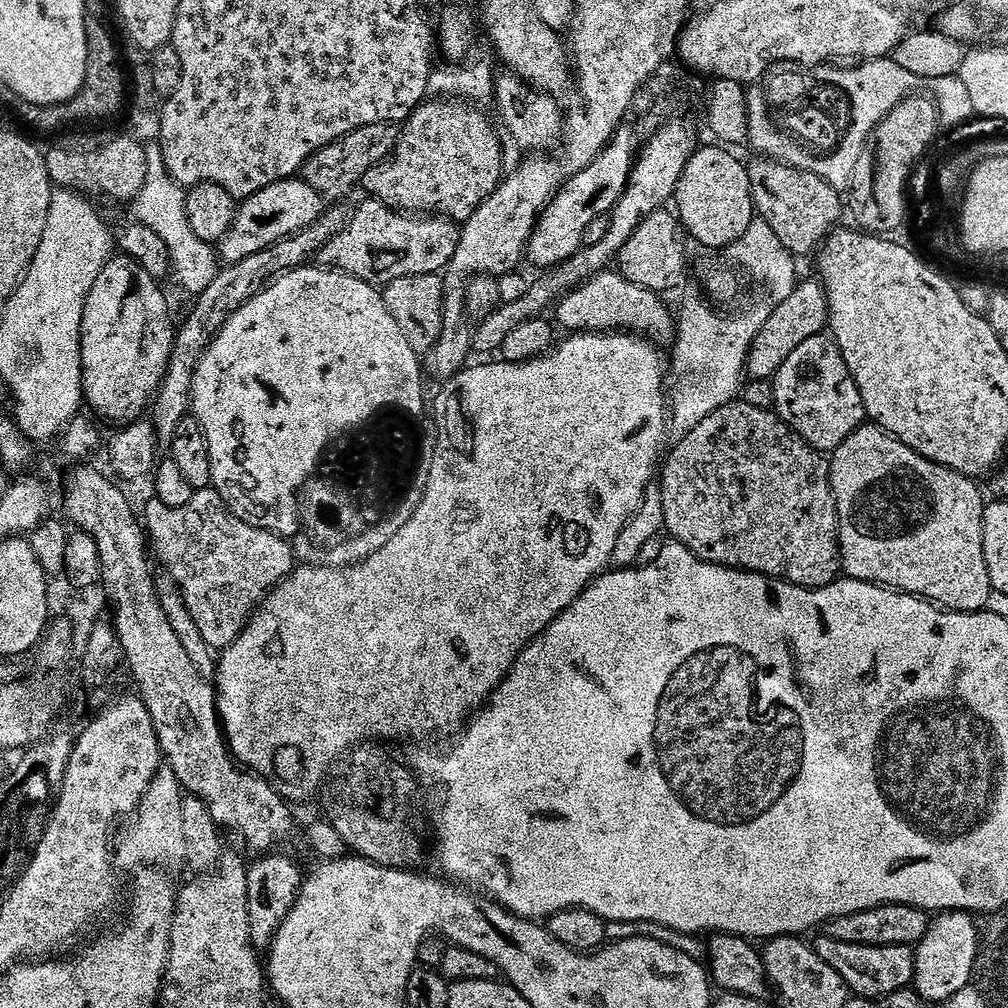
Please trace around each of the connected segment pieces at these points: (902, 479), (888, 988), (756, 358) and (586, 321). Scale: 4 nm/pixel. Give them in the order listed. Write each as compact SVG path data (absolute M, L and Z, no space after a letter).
M862 426L846 442L836 447L830 456L832 470L832 493L836 499L836 517L840 523L840 563L842 572L849 580L863 580L866 584L878 584L901 594L911 594L923 598L933 605L950 612L979 612L987 609L987 599L992 594L990 574L986 570L984 557L984 509L986 499L971 476L964 476L952 468L943 468L925 456L918 456L912 448L907 448L895 436L889 436L882 428Z
M823 934L817 936L814 947L818 958L822 958L822 962L826 962L826 966L834 966L834 970L838 970L838 974L842 974L842 982L846 982L849 993L876 1002L894 994L894 990L902 990L912 984L916 953L909 945L854 946L850 942L838 942Z
M801 279L796 289L786 298L786 302L779 304L770 314L770 318L758 330L754 342L750 346L746 372L753 380L772 380L776 371L806 342L806 338L821 335L828 328L828 296L824 292L824 285L819 279Z
M609 270L590 278L579 288L564 293L554 304L555 323L565 328L565 333L626 332L635 334L653 345L671 345L676 338L677 317L664 305L665 297L630 282L619 272Z

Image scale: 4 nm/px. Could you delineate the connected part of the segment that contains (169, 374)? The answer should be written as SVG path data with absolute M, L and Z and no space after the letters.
M336 202L325 207L324 212L310 226L293 236L278 238L266 250L258 250L258 254L250 254L250 258L242 258L242 262L221 267L216 273L214 282L206 286L195 297L195 304L185 318L181 328L177 329L173 337L171 358L166 366L167 370L162 378L161 386L153 401L151 423L156 430L157 437L171 438L175 436L183 420L189 415L191 407L191 387L196 363L204 355L204 349L212 342L213 336L224 327L228 317L237 312L242 305L254 299L259 292L263 292L270 278L279 278L285 272L291 272L305 267L319 252L321 246L334 238L334 234L341 232L350 219L350 208L347 203Z

